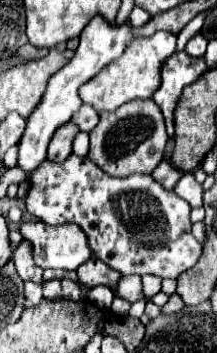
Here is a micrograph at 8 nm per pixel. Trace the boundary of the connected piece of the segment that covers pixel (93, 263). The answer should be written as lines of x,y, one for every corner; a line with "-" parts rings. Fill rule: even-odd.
89,258
85,264
81,264
77,268
77,276
79,276
79,280
83,284
87,284
91,288
93,286
99,286
99,284
109,286
109,288
115,288
115,282
119,282
119,278
121,278
119,272
111,270
107,264
103,264
97,258

